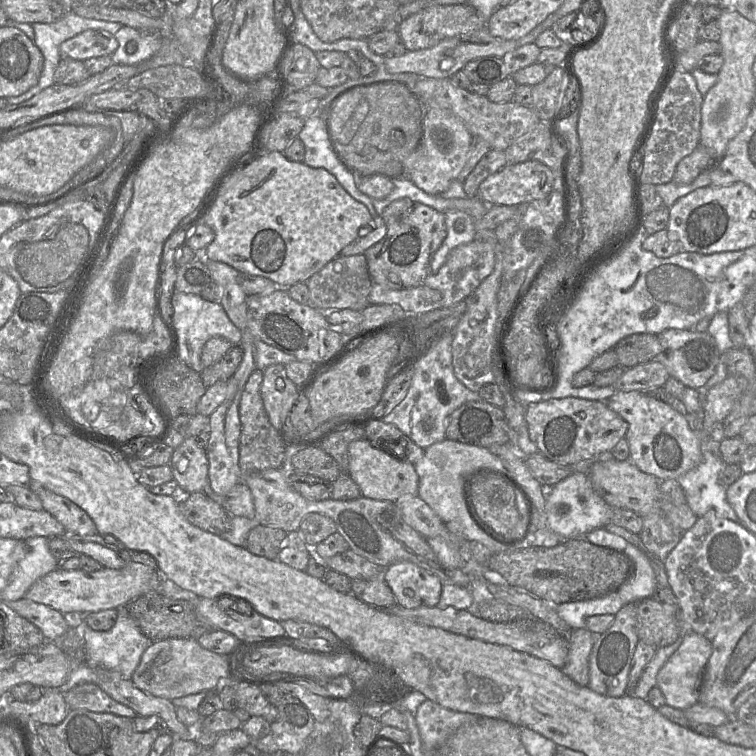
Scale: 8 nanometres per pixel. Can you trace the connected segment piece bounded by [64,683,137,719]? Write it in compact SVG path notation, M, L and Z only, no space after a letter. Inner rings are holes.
M84 683L71 688L64 694L69 710L83 709L97 713L112 713L134 719L137 714L128 706L111 698L98 685Z

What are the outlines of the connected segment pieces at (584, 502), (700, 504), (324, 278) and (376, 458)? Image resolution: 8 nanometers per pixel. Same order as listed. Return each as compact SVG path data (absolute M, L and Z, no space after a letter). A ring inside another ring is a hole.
M573 472L557 484L547 487L547 496L546 496L546 504L545 504L545 512L546 512L546 518L547 518L547 527L556 532L557 535L563 535L565 537L582 537L585 536L588 532L597 529L605 527L607 524L612 523L612 512L613 508L618 507L611 507L609 504L606 503L606 501L594 490L592 483L590 481L590 478L588 477L588 474L586 472Z
M703 450L701 462L677 481L697 517L714 511L717 516L742 524L727 501L726 488L720 483L720 475L726 465L721 457L715 456L709 450Z
M363 254L338 256L310 277L306 284L310 293L311 306L324 313L341 309L362 312L370 305L369 294L373 282Z
M367 439L350 443L348 454L347 474L360 488L363 497L396 502L401 496L418 494L419 478L413 464L392 457L383 450L374 447Z

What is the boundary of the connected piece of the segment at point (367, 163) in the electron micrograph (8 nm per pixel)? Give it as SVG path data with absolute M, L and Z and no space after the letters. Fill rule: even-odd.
M382 81L354 86L340 94L329 115L329 136L333 147L343 161L359 177L385 175L389 178L403 176L404 160L417 148L422 137L424 107L411 88L397 81Z

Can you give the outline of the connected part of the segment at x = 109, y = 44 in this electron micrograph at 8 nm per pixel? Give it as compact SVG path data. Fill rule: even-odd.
M90 29L64 41L59 49L62 57L85 61L89 58L112 55L118 48L115 36L102 29Z

